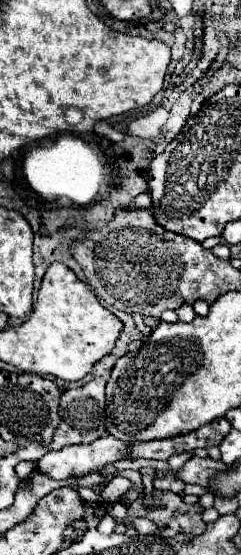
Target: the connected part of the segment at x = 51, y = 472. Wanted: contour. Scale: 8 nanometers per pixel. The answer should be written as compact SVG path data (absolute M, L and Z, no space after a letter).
M100 437L88 445L70 445L58 451L48 451L36 461L36 467L52 479L80 479L108 463L118 461L126 447L128 445L124 445L124 441L116 441L114 437Z

